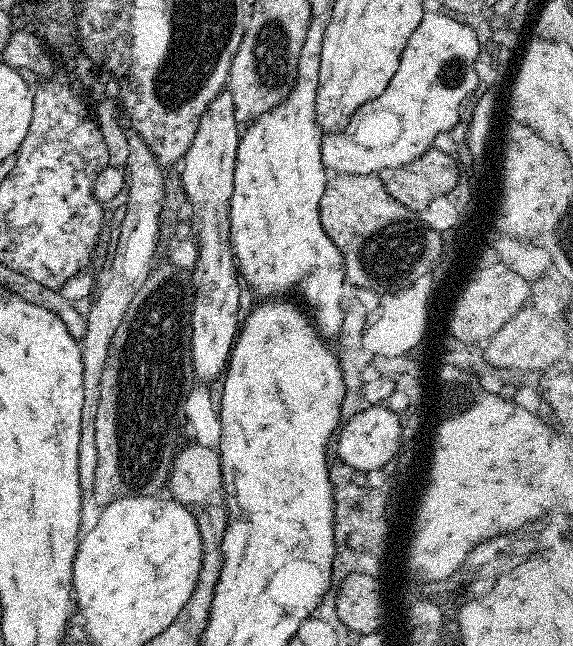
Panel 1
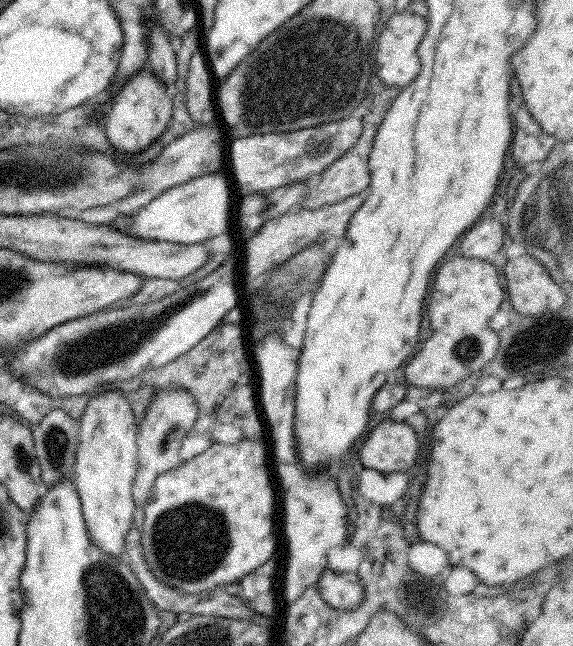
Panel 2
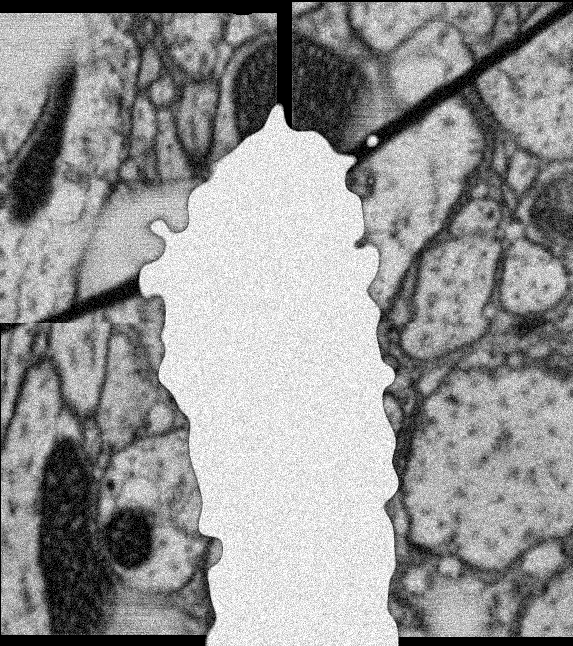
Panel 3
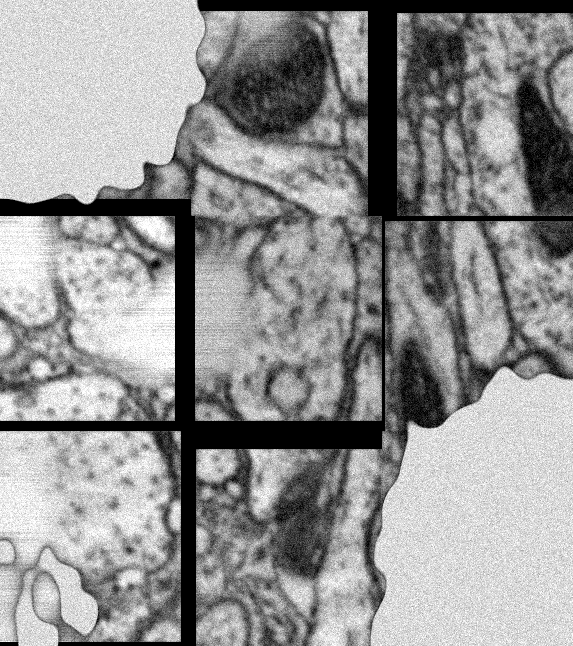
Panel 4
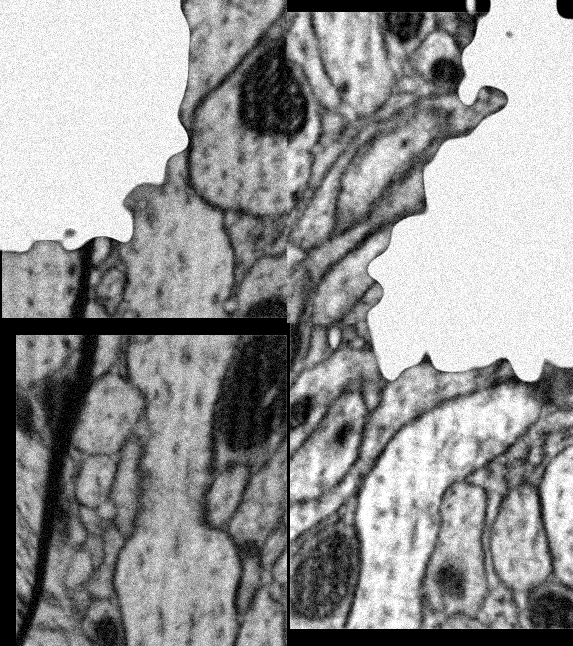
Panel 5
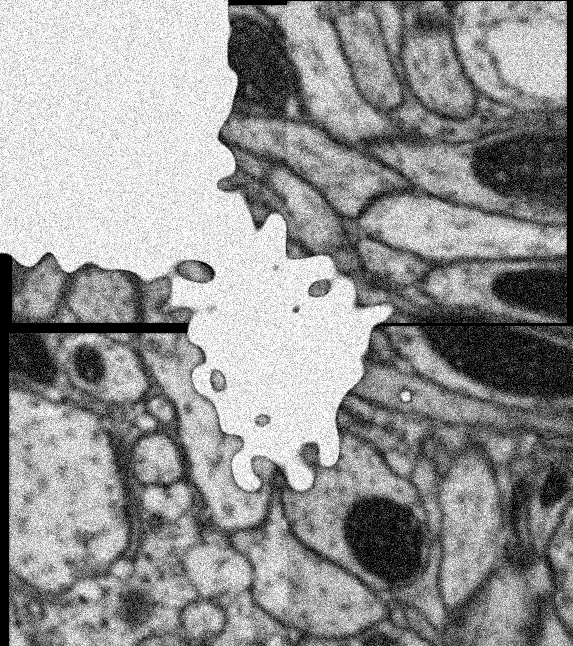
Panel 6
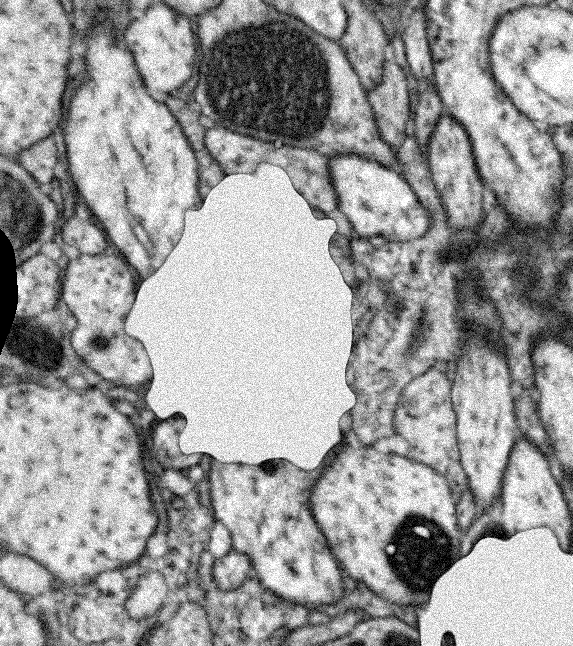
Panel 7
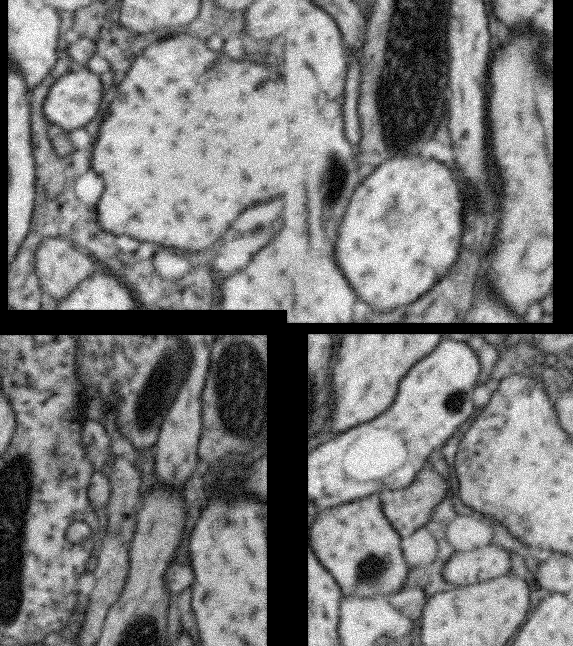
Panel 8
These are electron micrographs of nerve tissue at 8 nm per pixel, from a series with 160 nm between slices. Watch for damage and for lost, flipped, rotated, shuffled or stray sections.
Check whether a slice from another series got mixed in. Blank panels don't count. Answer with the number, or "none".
none

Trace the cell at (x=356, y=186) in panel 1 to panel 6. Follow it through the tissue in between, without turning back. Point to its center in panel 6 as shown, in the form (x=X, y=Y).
(x=350, y=181)

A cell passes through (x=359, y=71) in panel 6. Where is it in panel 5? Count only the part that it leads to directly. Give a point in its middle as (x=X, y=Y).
(x=456, y=581)

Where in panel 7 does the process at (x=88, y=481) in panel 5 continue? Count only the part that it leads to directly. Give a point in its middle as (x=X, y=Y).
(x=80, y=233)

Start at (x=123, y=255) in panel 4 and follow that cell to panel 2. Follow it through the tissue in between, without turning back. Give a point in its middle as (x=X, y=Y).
(x=466, y=293)

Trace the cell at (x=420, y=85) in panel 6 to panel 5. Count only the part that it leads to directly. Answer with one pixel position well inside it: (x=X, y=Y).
(x=520, y=551)

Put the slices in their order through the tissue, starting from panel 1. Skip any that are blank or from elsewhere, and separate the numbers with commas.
1, 8, 4, 3, 7, 2, 6, 5

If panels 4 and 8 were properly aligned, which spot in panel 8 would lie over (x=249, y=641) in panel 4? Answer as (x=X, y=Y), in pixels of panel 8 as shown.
(x=49, y=286)

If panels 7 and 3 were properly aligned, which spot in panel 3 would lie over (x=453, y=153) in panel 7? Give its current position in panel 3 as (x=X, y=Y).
(x=119, y=183)

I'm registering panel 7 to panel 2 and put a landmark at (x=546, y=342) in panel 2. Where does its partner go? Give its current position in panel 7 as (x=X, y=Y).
(x=16, y=341)

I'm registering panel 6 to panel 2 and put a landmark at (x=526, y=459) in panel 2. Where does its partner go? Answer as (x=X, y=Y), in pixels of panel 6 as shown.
(x=41, y=468)

